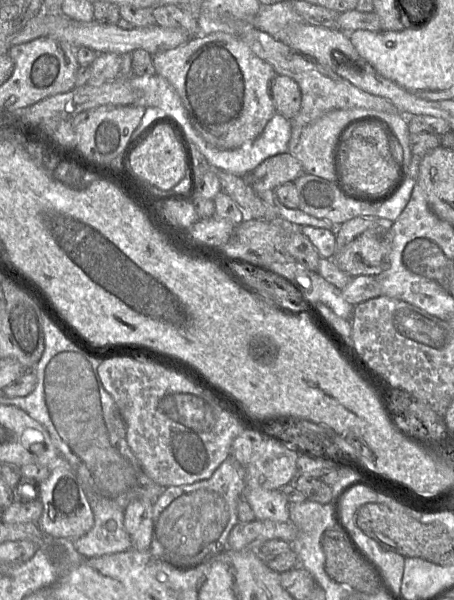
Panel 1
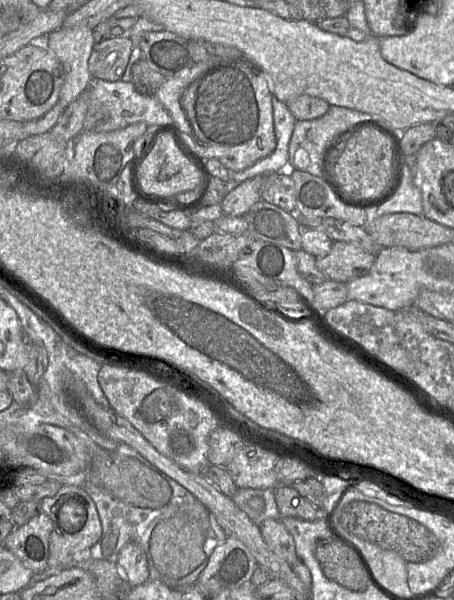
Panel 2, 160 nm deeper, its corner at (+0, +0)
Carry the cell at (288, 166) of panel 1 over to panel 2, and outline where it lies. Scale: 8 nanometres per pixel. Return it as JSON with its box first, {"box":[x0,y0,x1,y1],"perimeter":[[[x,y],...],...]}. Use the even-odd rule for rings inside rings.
{"box":[221,175,268,216],"perimeter":[[[257,175],[239,183],[221,202],[224,215],[245,216],[250,208],[262,200],[263,185],[268,175]]]}

